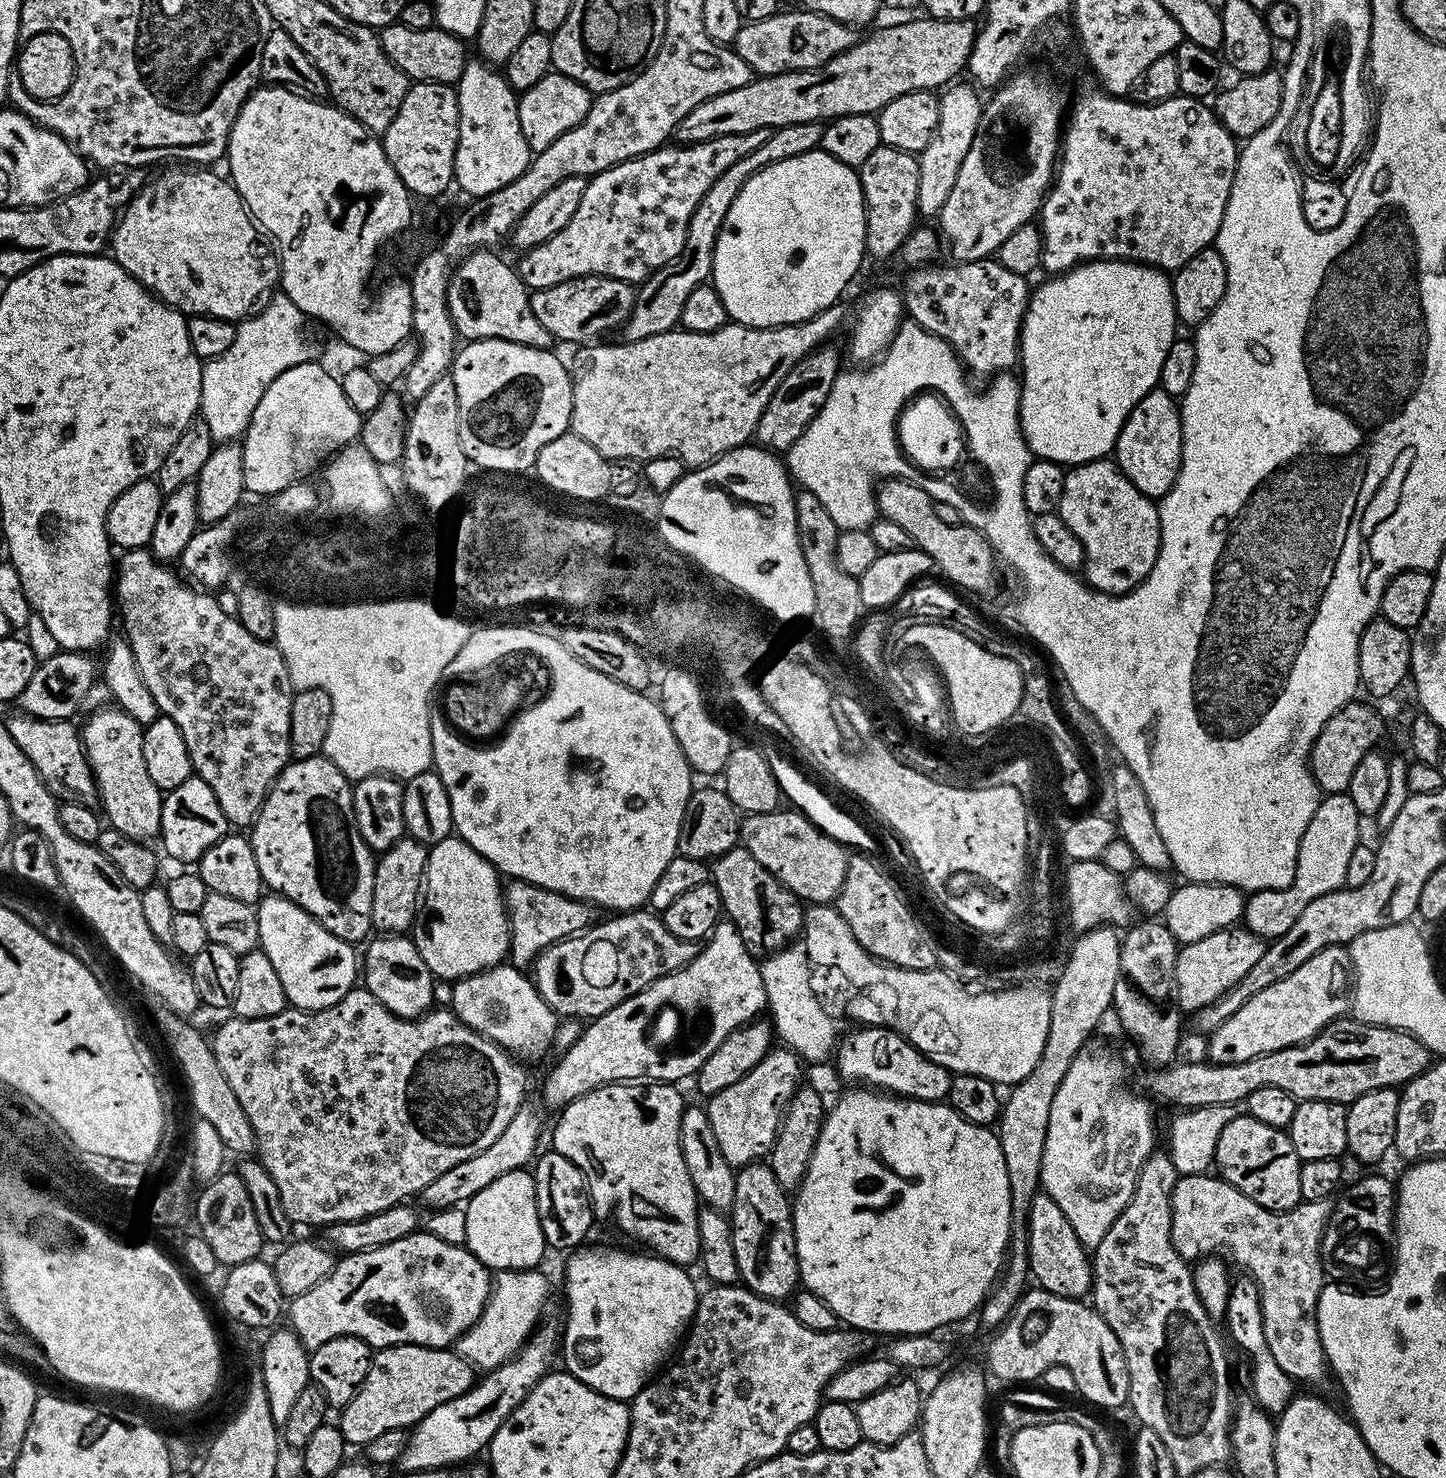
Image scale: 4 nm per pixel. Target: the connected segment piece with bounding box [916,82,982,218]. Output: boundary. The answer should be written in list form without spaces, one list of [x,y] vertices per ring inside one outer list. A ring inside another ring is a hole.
[[[953,83],[939,93],[938,126],[928,145],[918,154],[920,165],[916,211],[921,217],[939,217],[942,206],[946,206],[946,198],[950,198],[950,190],[954,190],[958,170],[962,170],[962,162],[966,159],[966,153],[970,151],[970,142],[974,142],[974,134],[978,130],[982,111],[982,99],[980,100],[979,96],[981,93],[971,83],[968,83],[969,85],[960,83]]]

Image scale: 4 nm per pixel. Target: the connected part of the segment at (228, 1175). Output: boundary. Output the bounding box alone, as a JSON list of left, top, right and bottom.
[195,1170,262,1266]

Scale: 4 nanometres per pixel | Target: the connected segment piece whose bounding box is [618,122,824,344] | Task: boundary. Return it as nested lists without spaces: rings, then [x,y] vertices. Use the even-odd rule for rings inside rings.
[[[791,124],[769,131],[766,142],[758,146],[758,150],[750,150],[746,158],[738,158],[719,178],[714,186],[702,194],[702,202],[694,210],[690,218],[690,226],[686,230],[686,242],[682,246],[682,254],[674,258],[666,266],[662,266],[654,274],[650,274],[636,288],[636,301],[632,313],[624,327],[619,329],[618,336],[625,344],[638,342],[642,338],[654,338],[654,334],[671,332],[679,325],[682,306],[686,304],[686,297],[690,290],[705,283],[711,277],[712,263],[714,262],[714,246],[718,242],[718,234],[722,230],[722,222],[726,222],[726,214],[738,198],[742,186],[755,172],[761,172],[766,166],[774,162],[782,162],[786,158],[798,158],[798,154],[814,152],[820,148],[820,139],[824,133],[824,124]]]

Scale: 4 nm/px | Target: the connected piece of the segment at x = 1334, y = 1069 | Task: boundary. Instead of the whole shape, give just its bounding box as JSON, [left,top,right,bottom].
[1148,1018,1430,1110]

